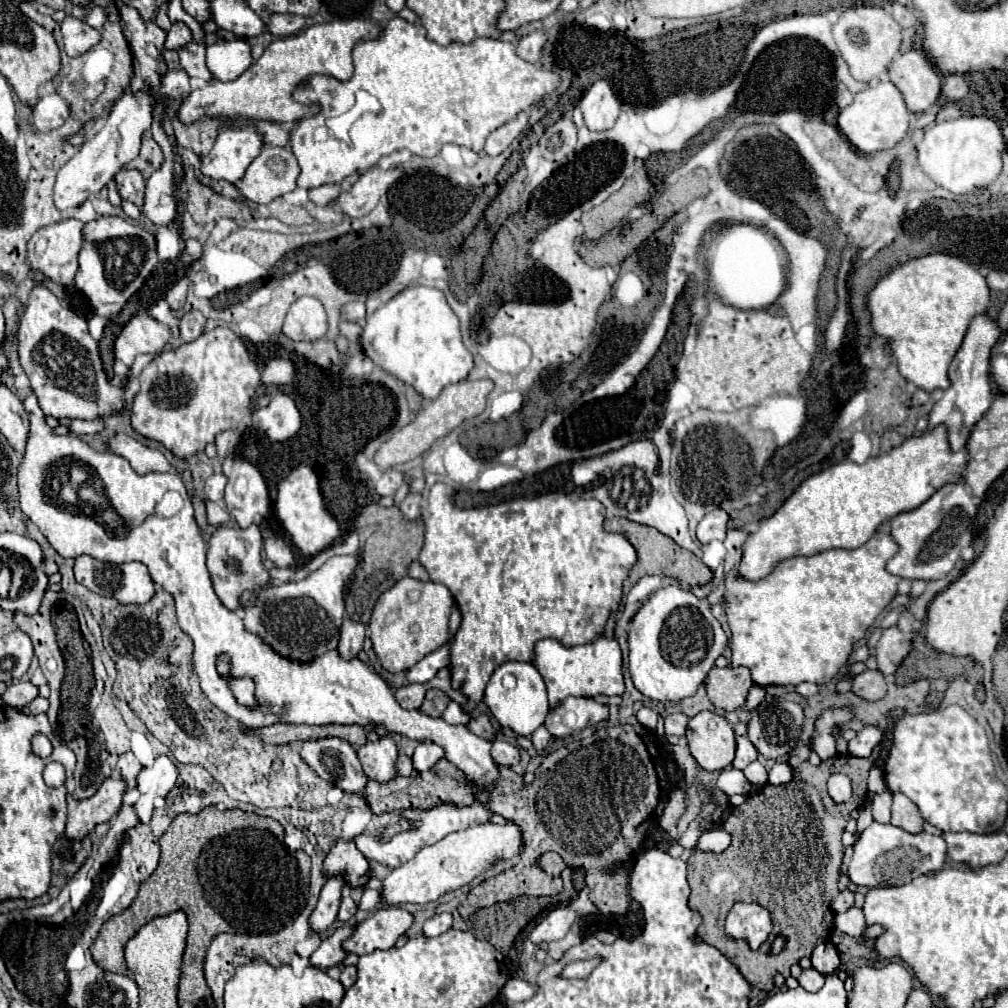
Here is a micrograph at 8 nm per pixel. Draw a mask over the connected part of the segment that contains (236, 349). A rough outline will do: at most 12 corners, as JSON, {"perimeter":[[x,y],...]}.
{"perimeter":[[228,327],[160,353],[132,427],[186,459],[252,423],[256,363]]}

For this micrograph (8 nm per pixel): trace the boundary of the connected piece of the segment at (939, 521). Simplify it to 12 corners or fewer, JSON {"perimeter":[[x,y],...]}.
{"perimeter":[[964,479],[890,519],[886,569],[946,577],[972,541]]}

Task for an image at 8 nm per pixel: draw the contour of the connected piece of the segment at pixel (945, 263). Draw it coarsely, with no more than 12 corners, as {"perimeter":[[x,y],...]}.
{"perimeter":[[954,255],[892,269],[868,293],[900,373],[932,393],[984,277]]}

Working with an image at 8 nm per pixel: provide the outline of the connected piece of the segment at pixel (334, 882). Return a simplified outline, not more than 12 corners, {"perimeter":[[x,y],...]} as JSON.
{"perimeter":[[344,879],[324,883],[310,927],[320,933],[336,921]]}

